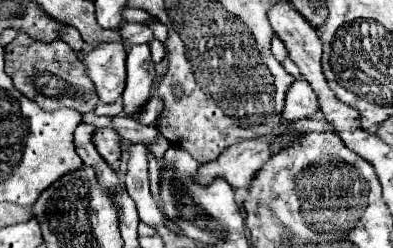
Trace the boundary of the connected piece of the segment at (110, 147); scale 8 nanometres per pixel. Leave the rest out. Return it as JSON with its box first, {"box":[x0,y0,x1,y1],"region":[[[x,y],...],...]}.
{"box":[93,127,119,167],"region":[[[101,127],[93,133],[93,145],[99,151],[99,155],[113,167],[119,165],[119,135],[109,129],[109,127]]]}

